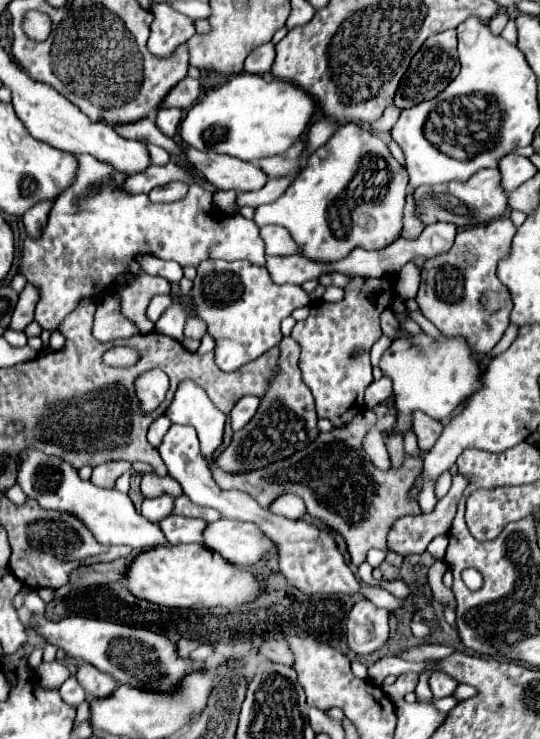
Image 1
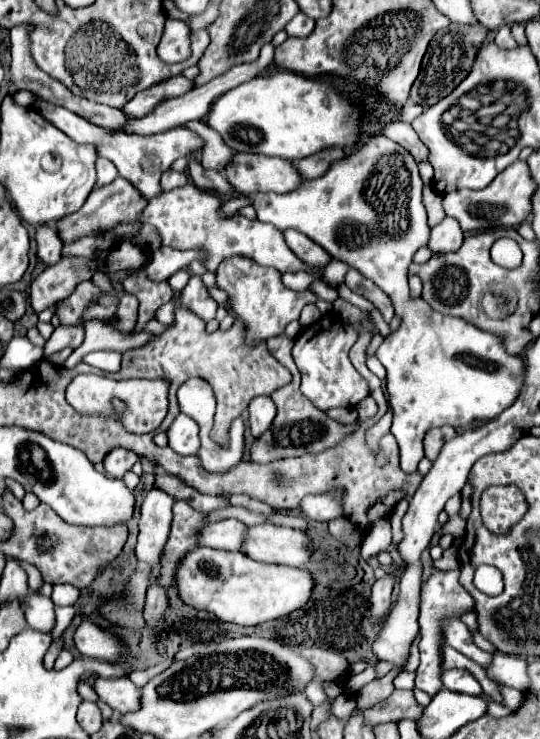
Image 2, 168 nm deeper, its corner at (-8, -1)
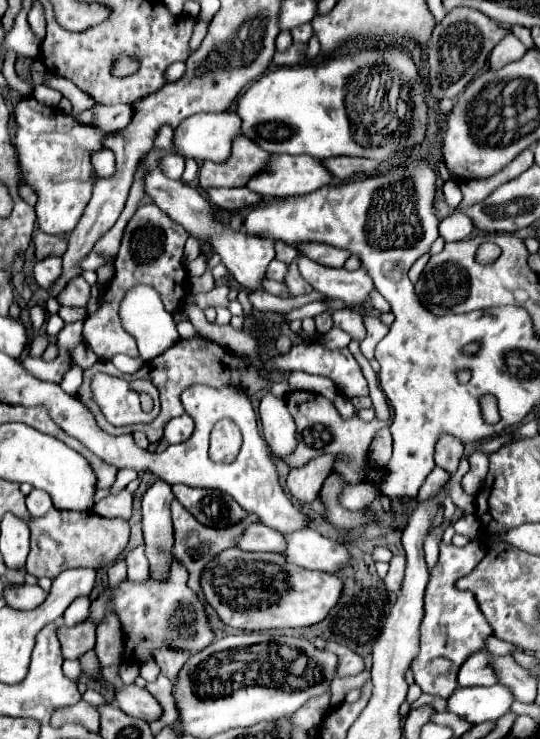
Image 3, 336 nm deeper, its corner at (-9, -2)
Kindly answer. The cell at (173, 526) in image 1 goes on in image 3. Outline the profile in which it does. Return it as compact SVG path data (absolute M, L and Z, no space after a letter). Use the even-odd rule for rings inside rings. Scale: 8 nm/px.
M257 522L247 526L239 540L239 548L247 552L283 552L287 548L287 540L277 530Z

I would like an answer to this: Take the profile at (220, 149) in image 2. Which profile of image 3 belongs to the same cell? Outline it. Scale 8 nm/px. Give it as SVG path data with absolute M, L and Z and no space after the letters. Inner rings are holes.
M239 136L233 142L233 154L225 164L205 162L199 170L199 184L207 188L235 188L245 186L253 176L261 174L269 166L271 154L247 136Z

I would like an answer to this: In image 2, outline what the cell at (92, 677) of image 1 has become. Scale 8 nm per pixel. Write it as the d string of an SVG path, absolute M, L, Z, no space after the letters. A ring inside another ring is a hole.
M96 677L94 691L116 713L130 713L138 709L138 689L128 677L116 677L116 679Z

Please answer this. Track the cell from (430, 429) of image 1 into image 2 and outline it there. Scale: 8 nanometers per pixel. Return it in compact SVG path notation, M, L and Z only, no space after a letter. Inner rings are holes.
M448 425L446 427L434 427L434 429L430 429L426 433L426 437L424 437L424 453L426 453L426 457L430 461L434 461L438 457L438 453L440 453L444 441L448 441L454 435L456 435L456 429L448 427Z

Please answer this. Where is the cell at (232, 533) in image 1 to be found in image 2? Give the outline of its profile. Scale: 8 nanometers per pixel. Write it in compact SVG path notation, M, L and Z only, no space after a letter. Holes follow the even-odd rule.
M260 523L248 527L242 553L262 563L302 567L310 559L310 539L298 529Z

